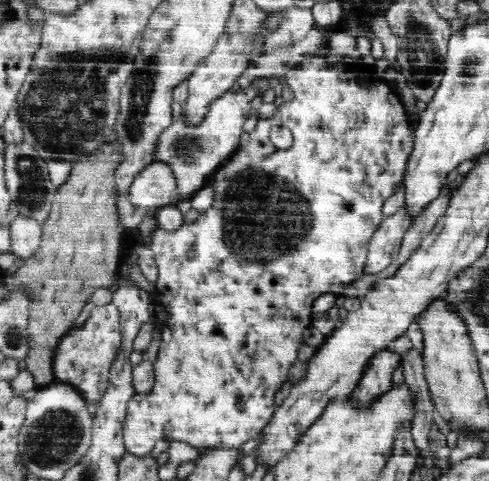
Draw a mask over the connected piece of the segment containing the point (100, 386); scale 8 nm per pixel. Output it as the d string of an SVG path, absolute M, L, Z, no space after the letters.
M113 302L92 308L82 326L70 328L56 342L52 354L53 382L67 384L80 393L85 401L100 404L108 392L110 369L123 343L121 314Z

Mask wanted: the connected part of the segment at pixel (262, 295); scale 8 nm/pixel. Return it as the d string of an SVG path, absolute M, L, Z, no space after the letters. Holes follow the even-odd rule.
M326 52L305 60L299 66L289 69L283 78L283 83L292 88L294 98L277 107L275 115L269 119L260 118L256 128L249 133L248 144L241 146L230 158L229 163L219 168L210 182L215 191L214 202L211 209L202 212L193 224L182 224L176 230L159 228L153 236L151 249L154 262L158 269L155 297L152 299L152 315L157 320L161 330L161 343L159 353L154 364L155 385L149 397L140 398L138 395L130 401L128 412L123 425L124 450L128 455L136 458L150 457L154 445L163 437L169 441L179 440L194 446L209 446L224 444L226 447L236 449L240 444L257 438L269 425L269 421L277 409L276 384L284 384L288 380L288 371L297 352L303 344L304 330L311 326L311 308L314 299L331 293L340 296L348 284L360 280L366 274L368 258L368 245L374 231L380 227L384 217L382 210L384 202L395 193L399 182L404 178L405 168L409 155L413 150L413 139L410 136L409 116L403 101L390 90L384 82L368 82L356 80L356 76L344 66L328 65L325 60ZM272 126L286 126L293 135L291 148L276 148L270 141Z

